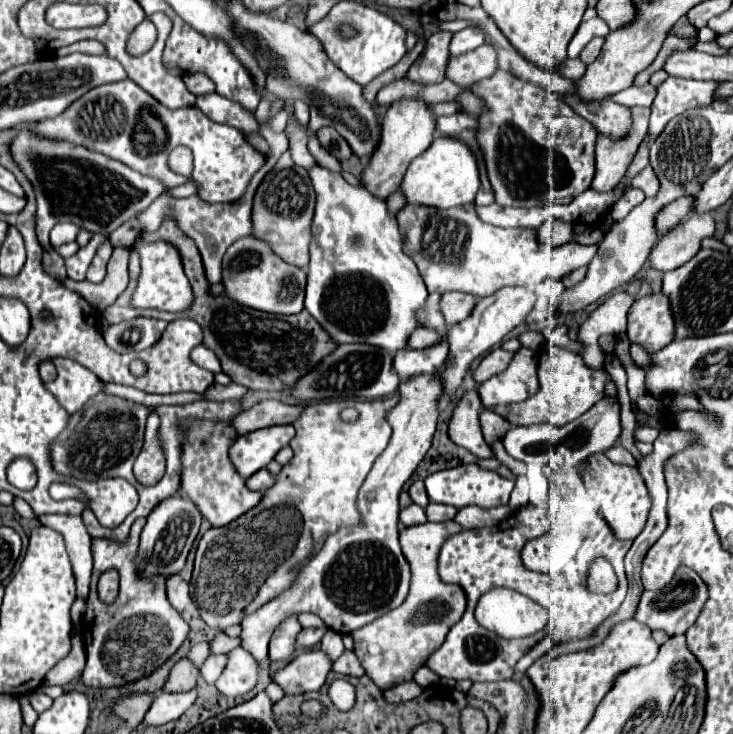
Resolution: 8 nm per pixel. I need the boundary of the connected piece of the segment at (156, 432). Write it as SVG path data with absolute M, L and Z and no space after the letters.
M150 416L146 428L146 440L133 467L135 477L142 484L156 484L164 476L166 458L164 450L160 448L158 436L160 436L160 420L156 420L156 416Z

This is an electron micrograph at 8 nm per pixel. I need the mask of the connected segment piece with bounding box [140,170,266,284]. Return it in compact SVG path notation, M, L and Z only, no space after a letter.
M258 170L256 176L252 178L244 198L240 198L240 200L236 200L232 204L208 204L208 202L202 202L198 196L176 200L176 198L170 198L166 194L162 194L156 202L152 202L152 206L146 212L140 214L142 228L148 232L156 231L166 214L174 214L176 222L194 240L200 254L202 254L202 262L204 262L204 268L206 268L206 274L208 274L208 282L216 284L216 282L222 280L222 256L224 256L226 248L232 242L236 242L238 238L252 234L252 202L254 202L256 188L260 186L264 176L266 174L262 174Z

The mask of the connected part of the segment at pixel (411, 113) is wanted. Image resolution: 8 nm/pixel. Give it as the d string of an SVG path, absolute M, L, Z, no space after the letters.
M400 98L388 108L382 126L382 142L376 148L376 154L372 154L372 162L362 174L362 186L386 200L388 194L402 184L410 162L430 148L436 132L436 114L430 110L430 104L422 98Z

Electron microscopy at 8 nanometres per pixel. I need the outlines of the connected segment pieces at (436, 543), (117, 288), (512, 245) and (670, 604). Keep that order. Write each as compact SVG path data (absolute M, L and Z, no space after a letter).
M466 506L458 510L454 522L426 522L416 528L406 528L400 532L400 546L402 552L410 564L412 580L410 580L410 592L402 606L396 610L390 610L388 614L376 618L368 626L352 632L354 638L354 650L360 658L366 674L382 688L388 690L396 684L402 684L406 680L414 678L414 672L426 664L432 652L436 652L438 646L442 646L448 630L462 618L467 598L464 590L456 584L446 584L438 576L438 552L450 534L456 532L456 524L462 528L492 528L500 524L508 514L510 506L496 506L496 508L480 508L480 506Z
M114 248L112 258L108 262L108 274L102 284L93 284L87 280L76 282L69 278L64 279L62 284L68 286L68 290L80 294L92 308L102 312L128 286L128 250Z
M406 204L398 212L398 222L404 234L404 252L416 262L430 292L458 290L476 296L492 296L504 286L526 286L546 278L562 278L586 266L598 250L598 244L582 246L578 242L552 248L536 242L536 230L496 228L478 218L476 204L448 210Z
M680 566L676 570L672 582L666 584L662 590L654 590L654 592L644 592L642 594L642 600L638 604L638 610L636 610L634 618L638 622L644 622L652 630L664 630L668 636L686 634L686 630L700 616L706 600L708 600L708 586L704 584L704 580L700 576L696 576L696 574L692 574L690 568Z

